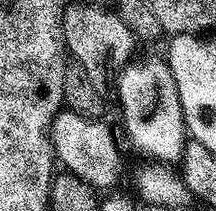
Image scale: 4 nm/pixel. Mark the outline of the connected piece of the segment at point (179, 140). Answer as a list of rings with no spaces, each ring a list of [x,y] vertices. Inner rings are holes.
[[[162,57],[131,62],[120,72],[119,110],[123,113],[123,130],[133,149],[140,150],[147,158],[156,158],[159,164],[178,163],[182,159],[189,135],[177,84]]]

